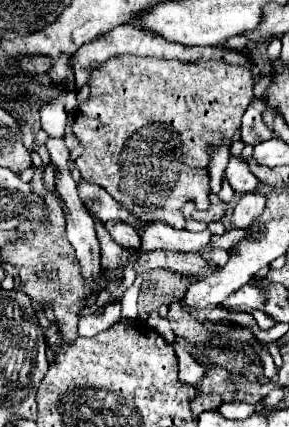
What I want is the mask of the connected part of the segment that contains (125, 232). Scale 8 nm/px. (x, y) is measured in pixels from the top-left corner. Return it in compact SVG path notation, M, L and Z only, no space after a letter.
M111 220L105 226L107 226L109 234L113 236L113 240L117 244L121 244L123 248L139 248L141 246L141 238L137 236L135 228L131 228L131 226L127 226L127 224L119 222L119 220Z

